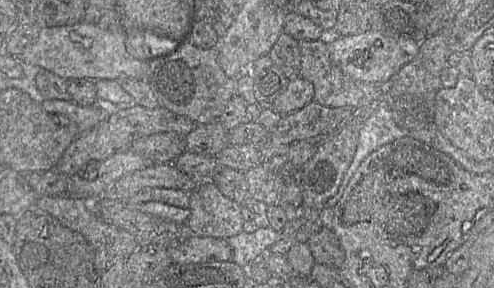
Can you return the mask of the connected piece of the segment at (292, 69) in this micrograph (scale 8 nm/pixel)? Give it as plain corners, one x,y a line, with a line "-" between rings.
282,32
271,48
269,56
288,79
300,76
300,49
298,41
286,32

